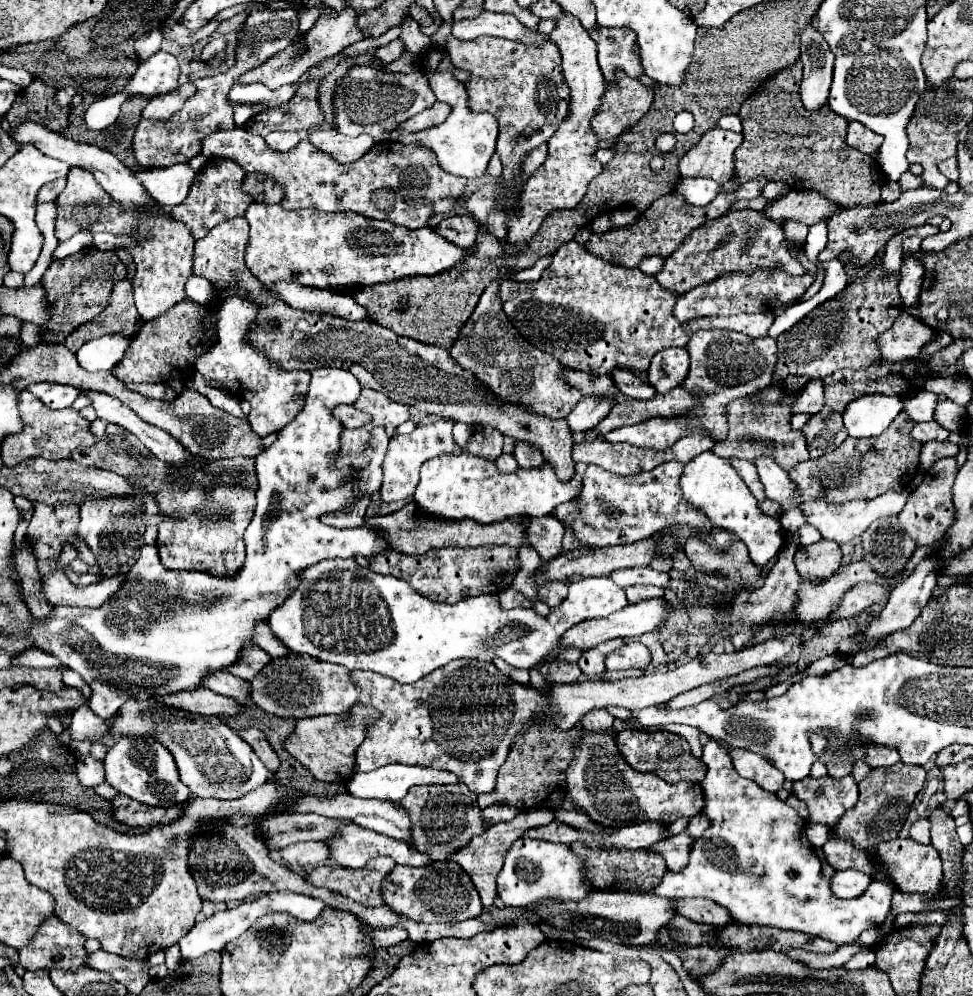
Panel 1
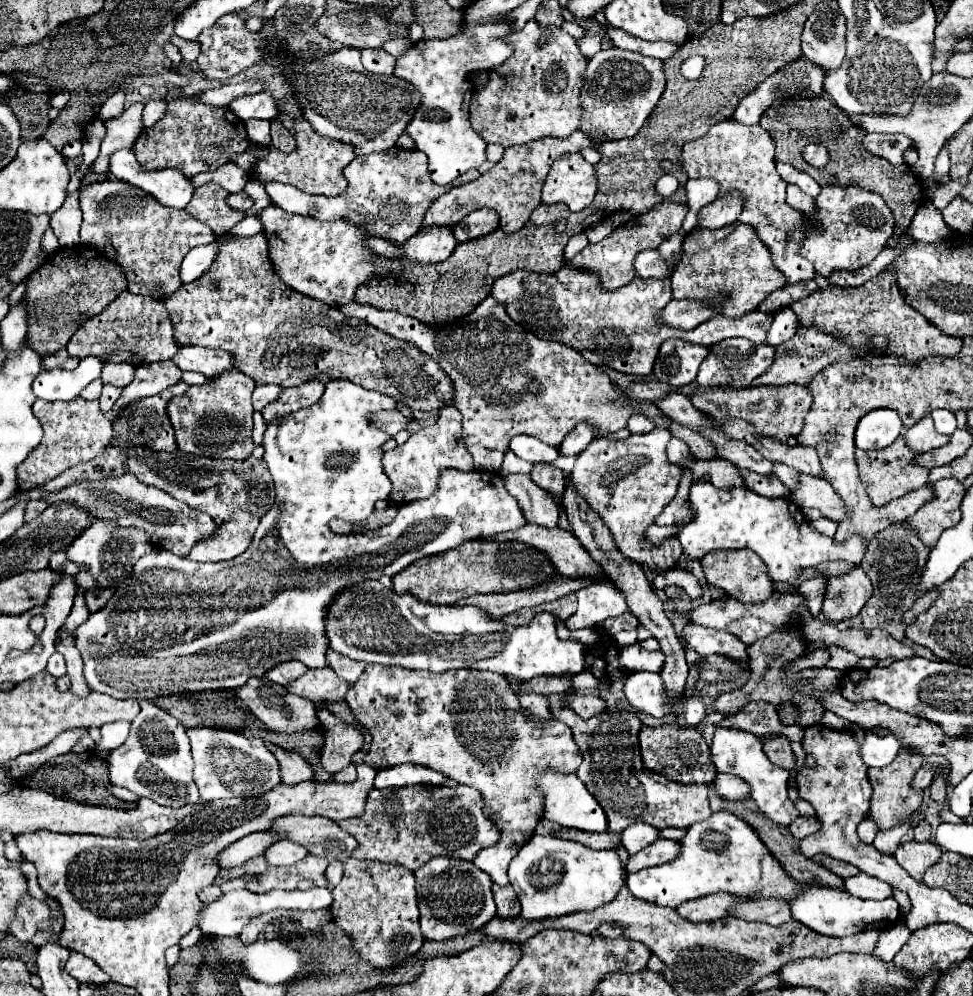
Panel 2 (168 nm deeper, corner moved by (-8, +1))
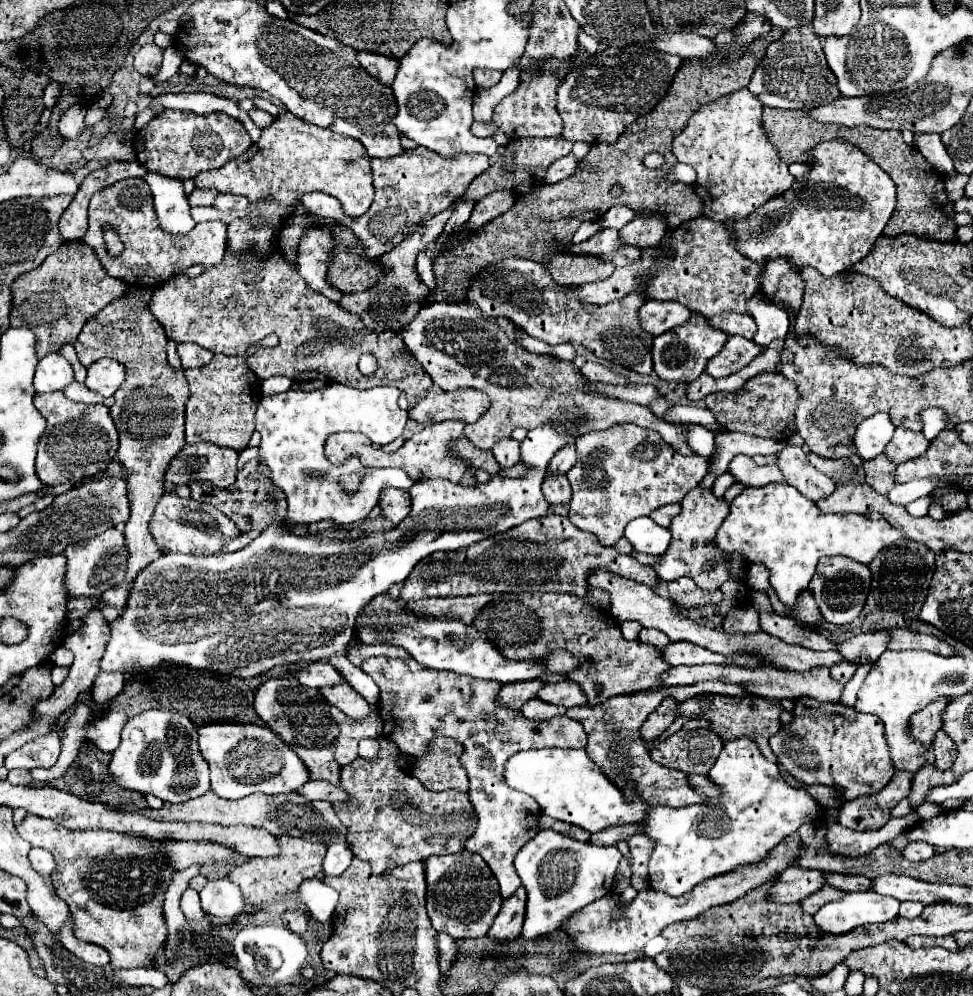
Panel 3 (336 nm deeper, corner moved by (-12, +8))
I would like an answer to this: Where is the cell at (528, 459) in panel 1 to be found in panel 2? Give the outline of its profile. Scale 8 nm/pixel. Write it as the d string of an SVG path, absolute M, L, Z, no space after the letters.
M535 465L533 471L531 471L531 479L545 491L557 495L557 497L563 497L563 491L565 491L565 475L561 469L555 469L555 467L549 467L549 465Z

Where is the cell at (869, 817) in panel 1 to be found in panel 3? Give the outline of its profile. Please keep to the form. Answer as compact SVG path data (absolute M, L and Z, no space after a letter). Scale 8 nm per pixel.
M939 698L939 702L931 702L921 712L915 712L909 720L909 738L921 742L925 748L935 740L937 730L941 728L941 712L949 704L949 698Z

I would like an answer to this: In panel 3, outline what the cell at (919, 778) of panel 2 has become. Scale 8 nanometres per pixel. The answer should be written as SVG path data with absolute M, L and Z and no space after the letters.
M907 770L895 772L891 782L879 794L843 804L839 824L851 830L879 830L891 818L891 810L899 804L899 800L911 792L913 776L915 774Z

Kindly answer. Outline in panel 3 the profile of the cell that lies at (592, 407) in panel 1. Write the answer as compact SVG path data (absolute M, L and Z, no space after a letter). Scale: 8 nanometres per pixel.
M565 444L563 448L557 450L553 460L549 462L549 472L567 472L575 462L577 462L575 444Z

